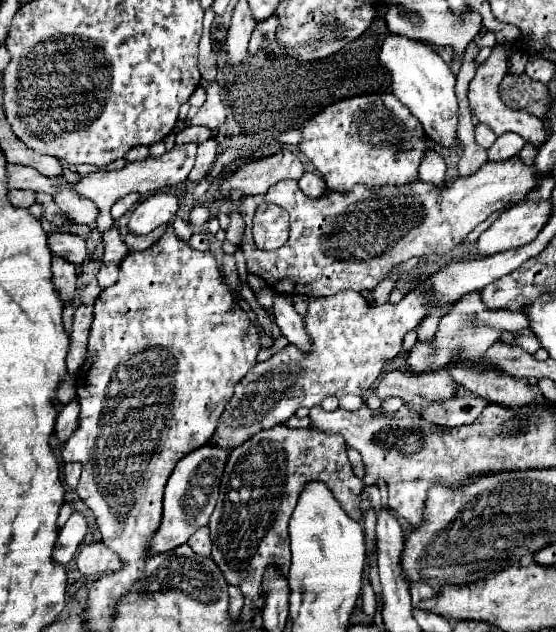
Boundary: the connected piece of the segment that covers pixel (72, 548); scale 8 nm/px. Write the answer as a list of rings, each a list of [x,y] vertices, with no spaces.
[[[75,511],[75,513],[69,517],[69,521],[63,525],[63,529],[61,529],[61,533],[59,533],[59,539],[57,539],[57,543],[55,543],[55,559],[57,559],[59,563],[67,565],[67,563],[73,559],[73,555],[77,553],[83,537],[85,537],[85,533],[87,533],[87,529],[89,529],[89,527],[87,527],[85,515],[79,513],[79,511]]]

